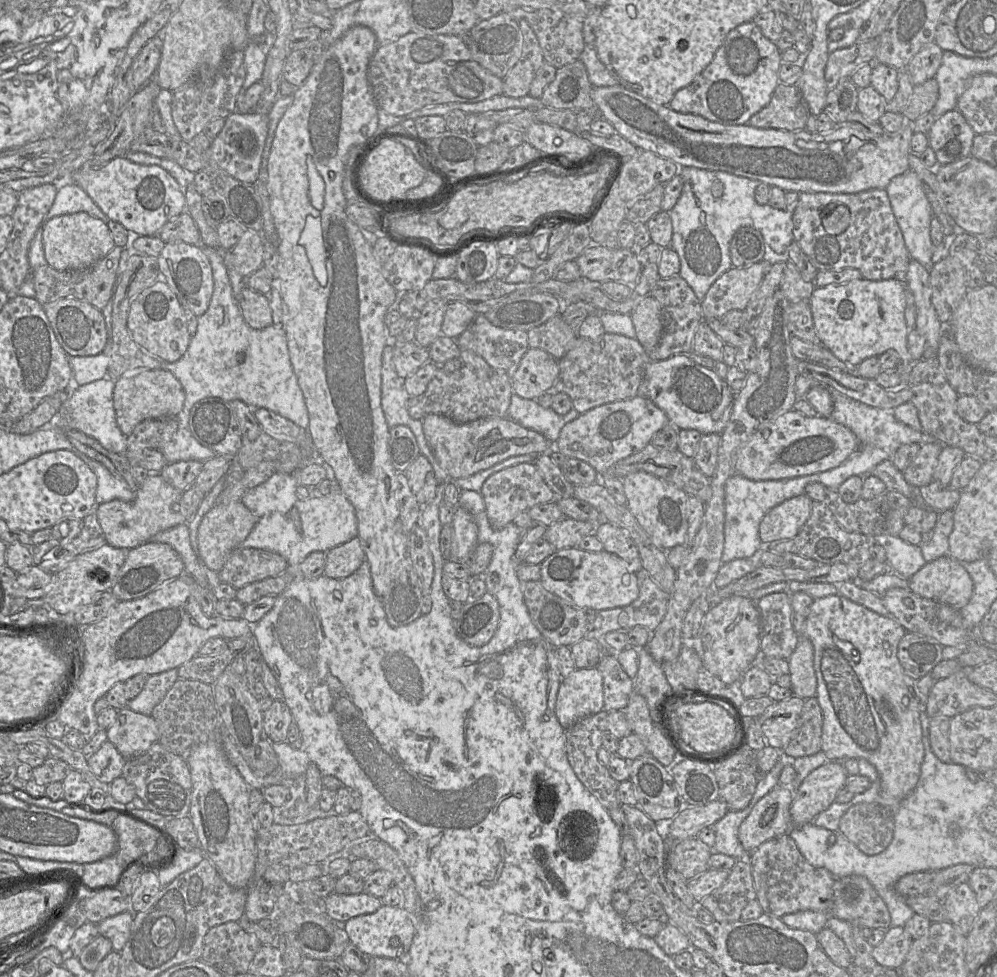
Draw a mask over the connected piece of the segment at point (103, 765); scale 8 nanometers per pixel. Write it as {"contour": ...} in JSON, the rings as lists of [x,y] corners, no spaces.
{"contour":[[[106,741],[93,755],[87,756],[92,772],[100,781],[107,784],[122,776],[126,760],[110,741]]]}

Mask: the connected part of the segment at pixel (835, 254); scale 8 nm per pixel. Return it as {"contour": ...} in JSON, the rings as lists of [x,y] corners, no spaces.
{"contour":[[[872,189],[854,194],[804,192],[792,212],[793,239],[818,271],[854,268],[867,280],[898,279],[905,281],[910,254],[901,229],[892,211],[885,189]]]}

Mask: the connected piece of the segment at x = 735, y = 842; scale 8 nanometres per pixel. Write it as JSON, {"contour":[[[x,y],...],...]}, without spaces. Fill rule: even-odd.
{"contour":[[[750,803],[742,810],[729,811],[712,826],[715,832],[713,852],[725,854],[737,860],[746,859],[748,853],[738,839],[738,830],[755,804]]]}

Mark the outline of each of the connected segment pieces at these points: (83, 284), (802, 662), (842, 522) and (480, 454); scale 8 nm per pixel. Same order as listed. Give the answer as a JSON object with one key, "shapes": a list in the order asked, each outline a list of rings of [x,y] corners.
{"shapes":[[[[115,246],[107,255],[86,268],[59,271],[49,265],[44,265],[33,269],[30,279],[34,285],[35,299],[44,307],[63,298],[76,298],[87,301],[102,310],[113,296],[118,268],[124,250],[124,247]]],[[[800,635],[799,642],[787,659],[789,663],[789,675],[791,678],[791,690],[793,695],[807,699],[815,697],[817,691],[817,678],[814,670],[812,642]]],[[[813,482],[806,486],[805,494],[813,501],[824,503],[834,515],[839,526],[847,532],[856,532],[874,537],[885,532],[889,498],[884,493],[853,503],[845,502],[836,489]]],[[[428,414],[422,419],[422,428],[429,447],[450,480],[469,477],[510,457],[549,453],[555,443],[509,418],[485,418],[461,424],[439,414]]]]}

